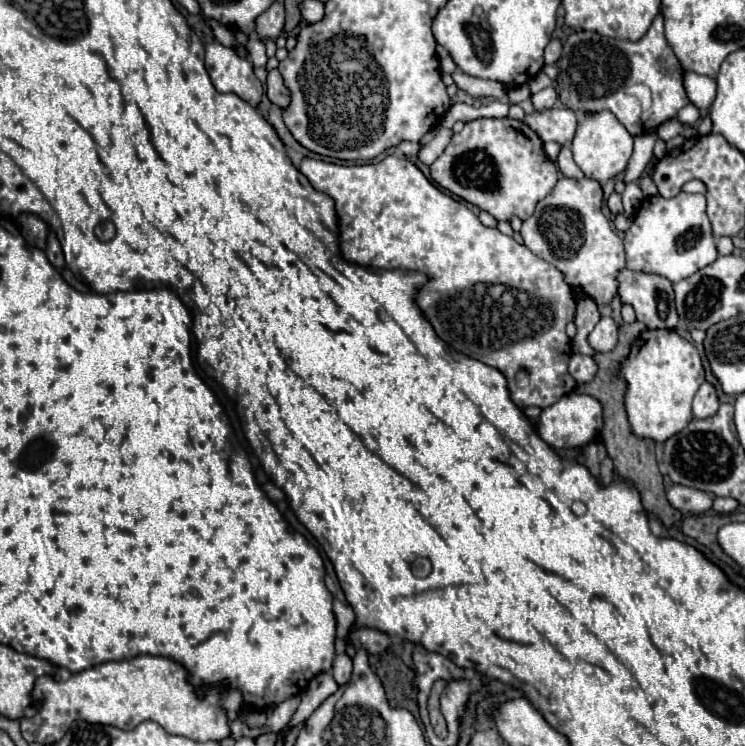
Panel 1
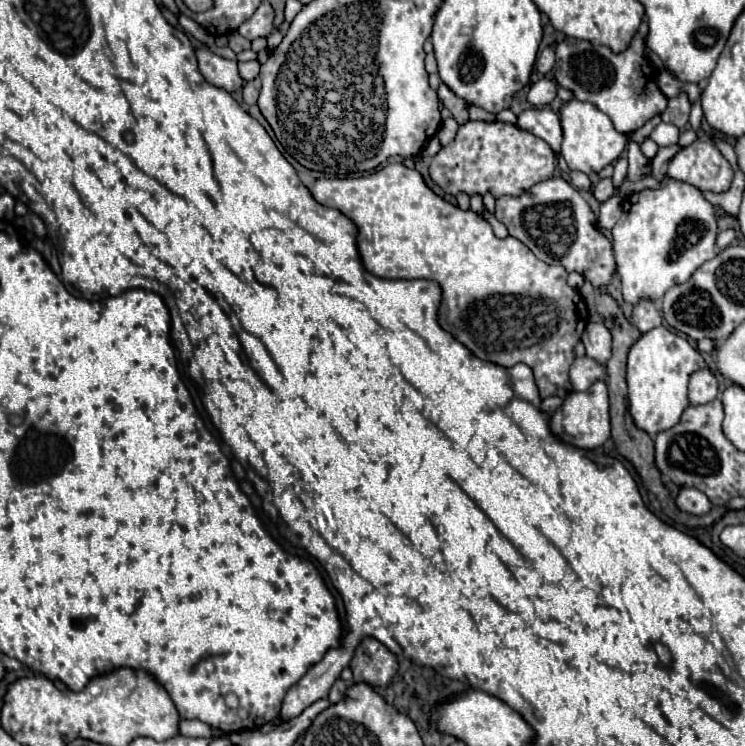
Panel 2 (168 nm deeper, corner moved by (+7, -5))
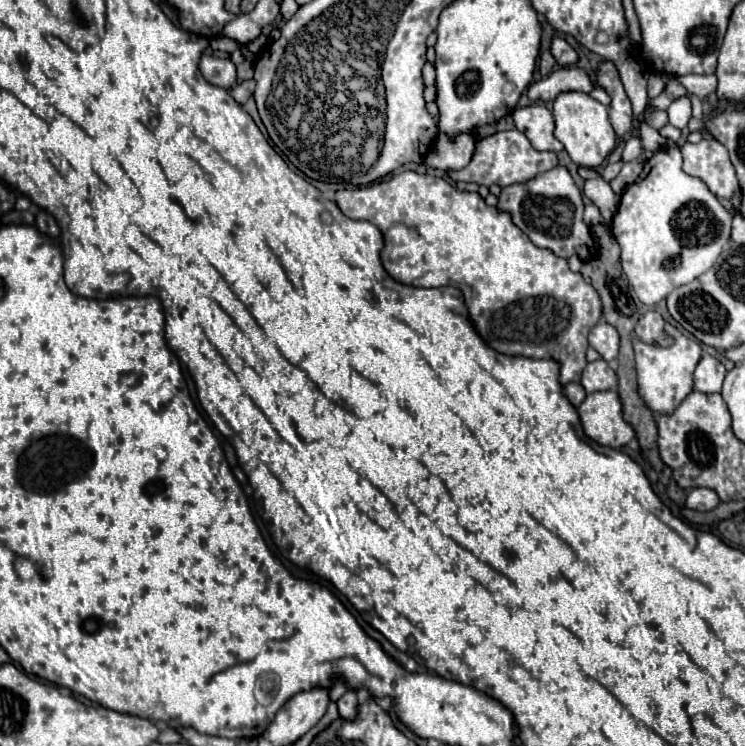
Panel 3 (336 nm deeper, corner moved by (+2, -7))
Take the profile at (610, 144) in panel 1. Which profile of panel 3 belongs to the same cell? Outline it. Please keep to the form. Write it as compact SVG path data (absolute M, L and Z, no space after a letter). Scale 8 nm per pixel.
M566 91L554 99L554 121L556 139L566 147L570 159L582 167L600 167L610 151L616 147L616 133L608 121L608 109L582 91Z

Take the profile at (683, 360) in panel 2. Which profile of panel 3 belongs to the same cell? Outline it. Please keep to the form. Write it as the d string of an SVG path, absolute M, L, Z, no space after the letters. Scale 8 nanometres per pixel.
M666 325L666 333L674 337L674 345L668 349L658 349L654 345L646 345L634 339L634 353L636 353L636 371L638 371L638 387L644 403L654 413L672 413L682 399L692 393L692 373L702 357L702 349L696 341L682 335L676 327Z

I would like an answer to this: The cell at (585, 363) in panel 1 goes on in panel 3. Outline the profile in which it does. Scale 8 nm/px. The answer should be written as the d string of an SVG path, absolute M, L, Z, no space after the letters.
M598 359L598 361L586 365L586 369L582 373L582 385L584 385L586 393L610 391L610 389L616 389L618 379L616 379L616 373L608 367L608 363L604 359Z

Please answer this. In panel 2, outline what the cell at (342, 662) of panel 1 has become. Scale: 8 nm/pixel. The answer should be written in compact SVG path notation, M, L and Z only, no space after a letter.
M337 679L337 681L335 681L335 685L333 685L333 687L331 687L331 691L329 691L329 701L331 701L331 703L341 701L341 699L345 697L345 689L347 689L345 681L343 681L343 679Z

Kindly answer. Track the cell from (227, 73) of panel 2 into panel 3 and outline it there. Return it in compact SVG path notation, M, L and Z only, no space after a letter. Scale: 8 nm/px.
M202 55L200 71L212 85L218 85L222 89L230 89L236 83L236 65L230 59Z

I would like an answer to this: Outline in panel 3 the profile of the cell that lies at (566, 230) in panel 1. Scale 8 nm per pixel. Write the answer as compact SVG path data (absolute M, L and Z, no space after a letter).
M562 165L546 173L540 173L526 183L504 187L498 197L498 209L510 211L514 223L530 237L534 245L546 247L558 257L568 259L570 255L578 253L580 259L588 259L590 255L596 255L590 227L582 219L584 203L582 203L580 189L576 187L568 169Z

